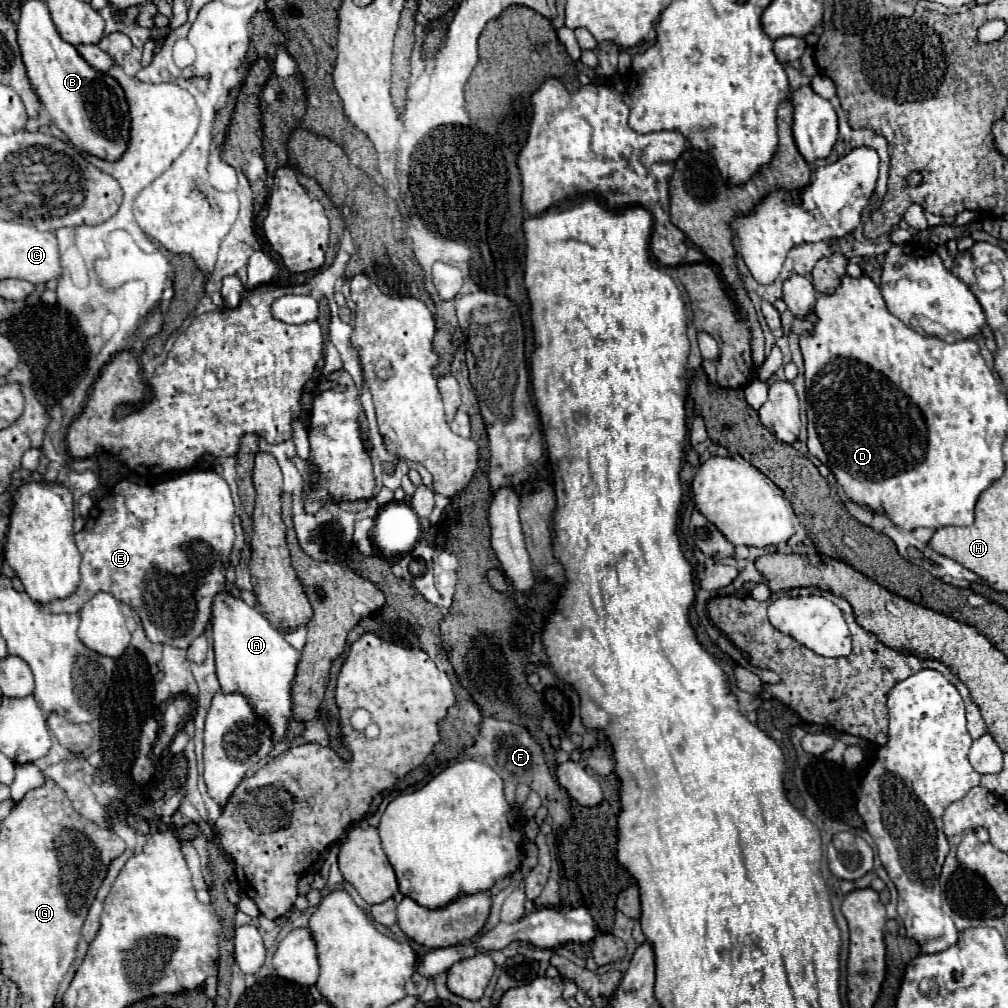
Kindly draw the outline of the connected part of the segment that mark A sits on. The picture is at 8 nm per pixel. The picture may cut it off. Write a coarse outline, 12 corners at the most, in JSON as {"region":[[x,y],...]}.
{"region":[[228,591],[212,601],[216,675],[286,733],[300,651]]}

